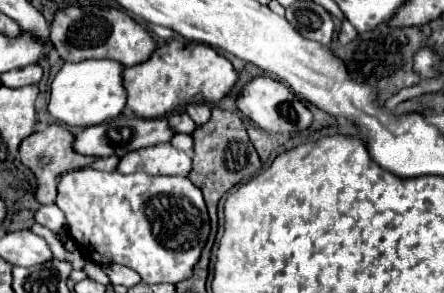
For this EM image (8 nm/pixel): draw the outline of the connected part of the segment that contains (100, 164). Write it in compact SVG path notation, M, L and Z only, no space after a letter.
M46 126L42 132L34 132L30 134L26 140L22 140L20 144L20 158L22 162L36 174L38 178L38 192L36 192L36 200L40 204L54 204L56 200L56 190L58 190L58 178L64 172L70 170L78 170L84 166L92 166L96 170L116 170L120 158L118 156L108 156L108 158L94 158L94 156L82 156L78 152L74 152L74 134L68 132L64 126Z

